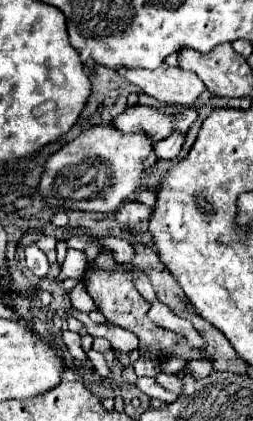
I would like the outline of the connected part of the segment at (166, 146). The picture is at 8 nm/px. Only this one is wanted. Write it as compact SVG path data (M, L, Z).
M174 134L174 136L168 136L166 140L160 140L154 144L154 152L156 152L156 158L158 160L172 160L178 156L180 148L184 144L184 136L182 134Z

